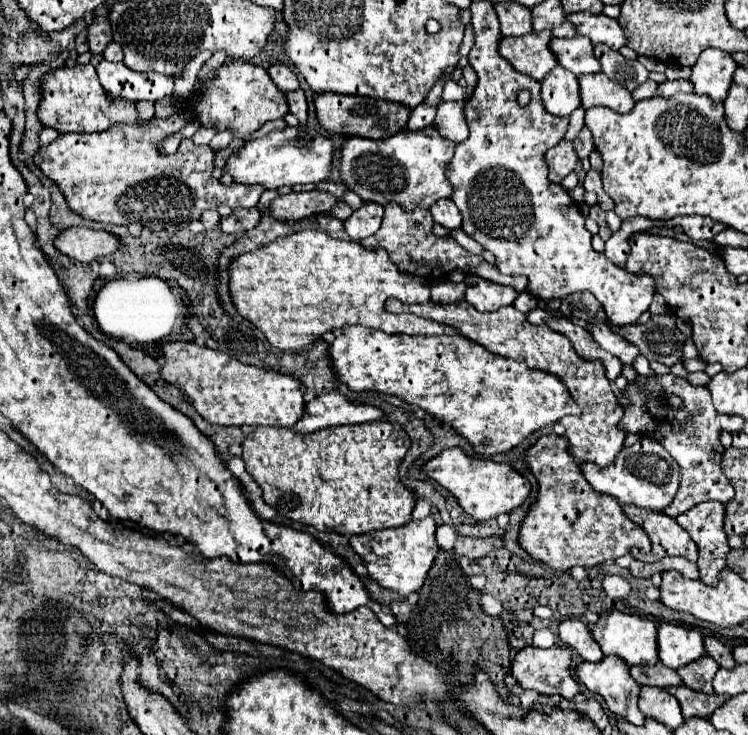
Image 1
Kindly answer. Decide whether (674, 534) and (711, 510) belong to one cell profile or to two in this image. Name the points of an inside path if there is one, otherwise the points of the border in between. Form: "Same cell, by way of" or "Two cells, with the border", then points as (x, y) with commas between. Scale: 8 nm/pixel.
Two cells, with the border (676, 519), (677, 524), (682, 526), (686, 533), (691, 535), (695, 544), (697, 544), (698, 560), (696, 563)

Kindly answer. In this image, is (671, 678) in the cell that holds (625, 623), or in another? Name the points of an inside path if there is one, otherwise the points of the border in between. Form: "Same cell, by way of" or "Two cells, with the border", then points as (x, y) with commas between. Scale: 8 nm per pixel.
Two cells, with the border (629, 667), (633, 667), (636, 665), (654, 666), (659, 661)

